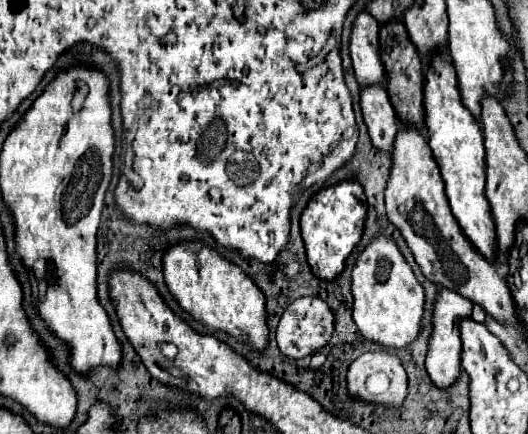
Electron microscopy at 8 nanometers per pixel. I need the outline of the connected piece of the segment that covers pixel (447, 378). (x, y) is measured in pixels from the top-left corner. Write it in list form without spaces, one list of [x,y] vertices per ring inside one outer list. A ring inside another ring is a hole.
[[[441,290],[435,302],[435,312],[433,312],[433,340],[429,342],[429,354],[427,354],[427,372],[433,380],[433,386],[439,390],[447,390],[451,388],[463,372],[461,366],[461,354],[463,354],[463,344],[461,344],[461,336],[459,336],[459,320],[471,316],[471,308],[473,302],[469,298],[463,298],[461,294],[455,294],[451,290]]]

